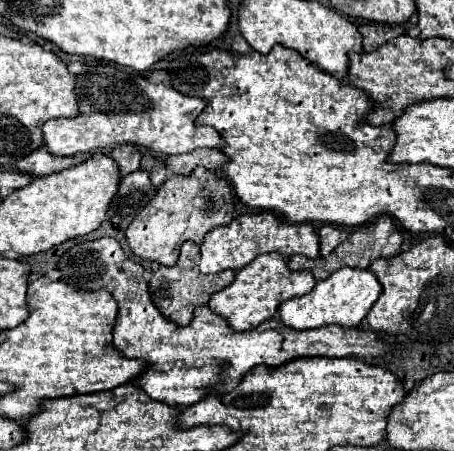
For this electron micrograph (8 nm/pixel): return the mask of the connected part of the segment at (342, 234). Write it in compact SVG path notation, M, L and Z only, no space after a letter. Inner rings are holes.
M322 226L318 230L320 234L320 256L328 256L342 240L348 238L348 230L346 228L340 228L340 226Z

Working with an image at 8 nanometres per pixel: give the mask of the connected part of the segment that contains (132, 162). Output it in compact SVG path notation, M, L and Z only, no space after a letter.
M120 144L112 150L112 158L118 164L120 176L126 176L140 168L140 152L134 144Z

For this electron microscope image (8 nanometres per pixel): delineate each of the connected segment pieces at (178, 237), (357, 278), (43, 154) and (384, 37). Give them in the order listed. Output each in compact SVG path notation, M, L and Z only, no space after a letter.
M196 168L188 176L168 178L158 188L150 204L146 204L146 208L142 208L142 212L126 228L126 242L138 258L152 260L162 266L174 266L182 242L192 240L202 244L210 230L232 222L234 210L234 190L230 183L216 172Z
M342 268L328 276L322 282L316 282L316 288L304 296L286 300L278 308L278 318L282 324L294 330L312 330L322 326L342 326L342 328L356 328L368 310L374 306L382 292L380 282L370 270L356 270L356 268Z
M44 146L38 148L36 152L32 152L30 156L22 158L16 166L20 172L24 174L30 174L30 176L48 176L52 172L60 172L60 170L66 170L74 164L74 156L68 156L68 158L62 158L62 156L52 156Z
M360 24L358 32L362 34L362 48L370 52L370 50L376 50L382 42L388 42L390 38L404 34L404 28L402 26L382 26L382 24Z

